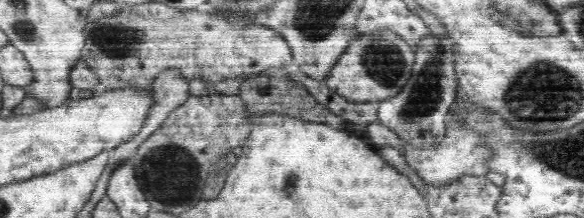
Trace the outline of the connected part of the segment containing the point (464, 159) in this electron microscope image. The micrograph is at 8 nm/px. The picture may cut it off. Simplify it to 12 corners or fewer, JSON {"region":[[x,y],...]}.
{"region":[[447,124],[431,149],[405,160],[428,182],[486,175],[488,151],[470,129]]}

